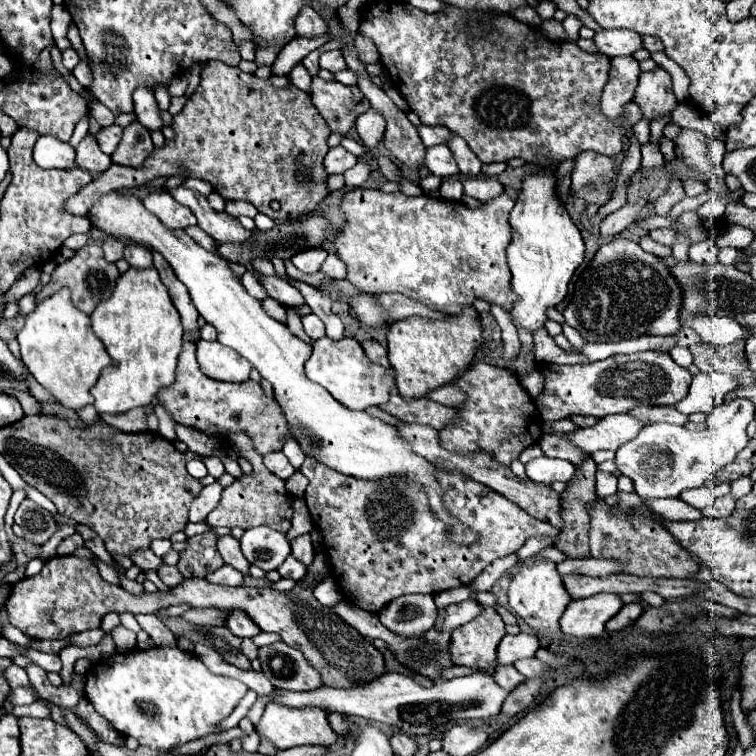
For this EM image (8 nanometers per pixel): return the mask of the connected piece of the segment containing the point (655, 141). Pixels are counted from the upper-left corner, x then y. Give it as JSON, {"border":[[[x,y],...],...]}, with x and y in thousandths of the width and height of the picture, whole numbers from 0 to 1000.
{"border":[[[880,152],[880,155],[874,155],[874,157],[866,157],[864,163],[861,163],[861,192],[866,192],[866,194],[872,194],[872,184],[874,184],[874,179],[877,179],[877,168],[882,165],[888,160],[888,155],[885,152]]]}

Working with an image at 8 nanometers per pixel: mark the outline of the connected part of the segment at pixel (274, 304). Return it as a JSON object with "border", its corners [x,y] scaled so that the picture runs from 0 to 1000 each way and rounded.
{"border":[[[353,393],[348,398],[345,398],[345,403],[348,403],[348,409],[353,411],[353,417],[356,419],[361,419],[361,422],[366,422],[369,427],[377,427],[380,425],[380,411],[378,407],[372,403],[364,396],[358,393]]]}

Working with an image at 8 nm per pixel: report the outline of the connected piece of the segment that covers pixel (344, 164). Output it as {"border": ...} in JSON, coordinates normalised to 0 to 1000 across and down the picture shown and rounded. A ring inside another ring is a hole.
{"border":[[[448,192],[440,194],[440,197],[435,197],[435,202],[430,205],[430,213],[427,213],[433,231],[456,229],[456,226],[464,224],[470,216],[472,216],[472,208],[464,205],[462,200],[456,200],[456,197],[448,194]]]}

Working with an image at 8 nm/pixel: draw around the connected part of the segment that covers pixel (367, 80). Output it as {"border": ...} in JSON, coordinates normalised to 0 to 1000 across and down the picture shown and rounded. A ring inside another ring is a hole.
{"border":[[[456,49],[456,57],[454,57],[451,70],[454,70],[456,81],[459,81],[459,89],[475,99],[475,110],[472,110],[472,115],[478,115],[478,123],[488,131],[488,136],[491,136],[493,142],[499,142],[499,147],[509,149],[509,157],[512,157],[512,173],[509,173],[507,189],[509,189],[512,200],[515,200],[522,210],[528,210],[533,218],[538,218],[541,224],[552,224],[552,226],[554,226],[554,224],[560,221],[560,210],[562,210],[562,200],[565,200],[565,197],[562,197],[562,192],[560,192],[560,187],[557,187],[552,171],[544,165],[544,160],[538,157],[538,152],[536,152],[536,149],[533,149],[533,147],[530,147],[530,144],[528,144],[528,142],[512,128],[512,123],[509,123],[507,118],[501,118],[499,112],[491,110],[491,102],[485,99],[480,83],[475,83],[472,70],[470,70],[470,65],[467,65],[467,54],[464,54],[462,49]]]}

